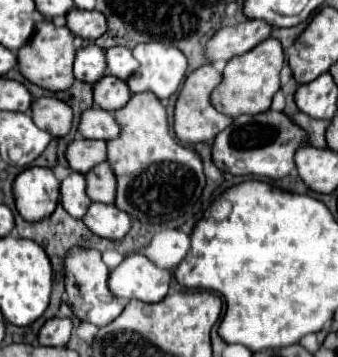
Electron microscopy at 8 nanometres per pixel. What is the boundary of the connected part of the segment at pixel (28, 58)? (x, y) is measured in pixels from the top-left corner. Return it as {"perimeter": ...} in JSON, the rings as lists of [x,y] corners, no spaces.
{"perimeter":[[[42,20],[36,24],[34,36],[28,40],[28,44],[18,50],[18,64],[24,78],[28,78],[32,84],[52,92],[60,92],[60,90],[68,90],[76,80],[72,72],[74,56],[76,56],[74,34],[68,28],[54,26],[50,20]]]}

